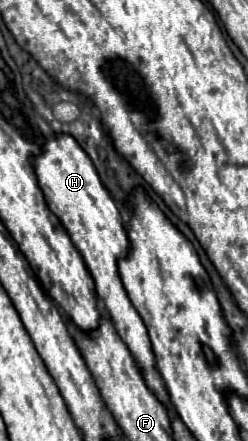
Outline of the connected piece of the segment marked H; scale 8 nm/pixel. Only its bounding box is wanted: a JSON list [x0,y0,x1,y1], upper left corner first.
[32,135,170,407]

